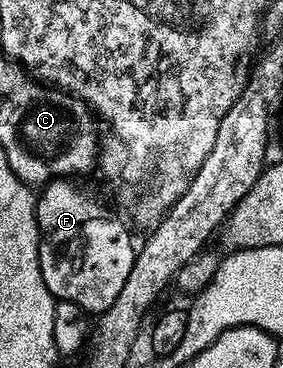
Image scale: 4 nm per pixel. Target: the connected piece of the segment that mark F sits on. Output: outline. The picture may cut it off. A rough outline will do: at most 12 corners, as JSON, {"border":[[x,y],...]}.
{"border":[[71,180],[36,199],[53,297],[104,313],[138,252]]}

